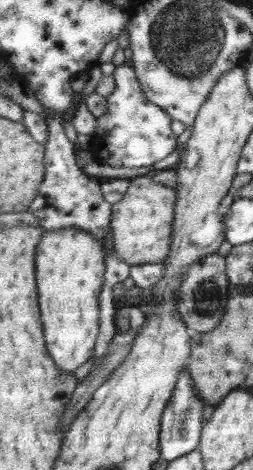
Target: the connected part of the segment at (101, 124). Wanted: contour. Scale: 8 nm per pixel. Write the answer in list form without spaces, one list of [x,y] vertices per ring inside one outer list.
[[[130,64],[115,67],[115,90],[106,98],[107,113],[97,120],[92,149],[100,164],[145,168],[163,160],[176,148],[177,138],[170,126],[172,119],[161,108],[150,104],[141,93]]]

